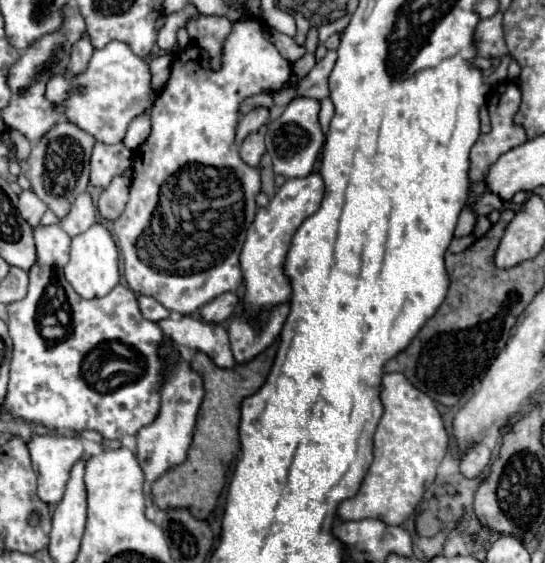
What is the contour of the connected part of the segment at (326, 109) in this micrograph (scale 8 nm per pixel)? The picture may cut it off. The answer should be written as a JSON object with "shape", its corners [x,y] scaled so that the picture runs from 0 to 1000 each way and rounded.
{"shape":[[[593,174],[589,178],[589,202],[585,202],[585,217],[589,217],[589,227],[593,227],[593,234],[600,234],[604,231],[604,213],[611,210],[611,181],[604,178],[604,174]]]}

